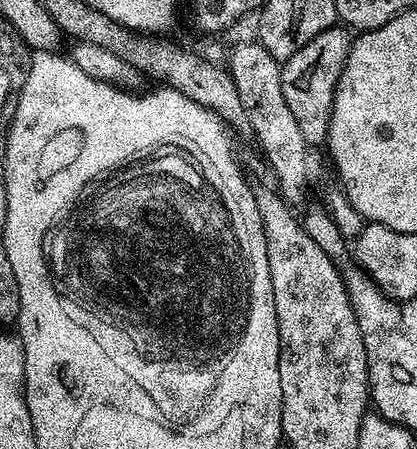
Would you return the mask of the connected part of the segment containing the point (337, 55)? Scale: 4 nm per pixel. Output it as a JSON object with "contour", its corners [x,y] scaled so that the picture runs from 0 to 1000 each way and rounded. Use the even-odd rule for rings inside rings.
{"contour":[[[823,56],[794,58],[782,71],[763,71],[743,98],[715,107],[671,151],[676,207],[686,212],[686,234],[724,292],[729,323],[741,330],[775,327],[787,312],[787,285],[796,265],[796,234],[806,212],[806,189],[825,158],[839,100],[837,69]]]}

